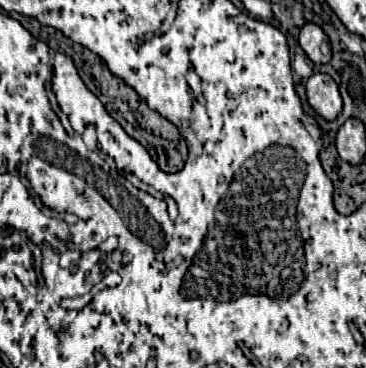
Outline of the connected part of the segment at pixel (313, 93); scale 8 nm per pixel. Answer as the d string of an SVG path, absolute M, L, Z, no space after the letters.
M321 72L313 74L307 80L307 100L311 108L317 114L321 114L325 120L335 120L343 106L335 80L329 74L321 74Z

